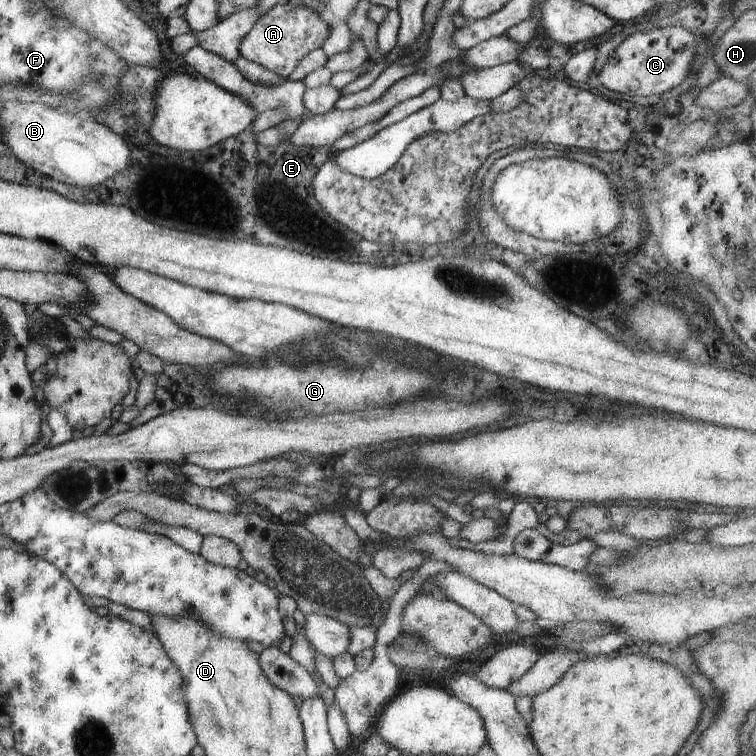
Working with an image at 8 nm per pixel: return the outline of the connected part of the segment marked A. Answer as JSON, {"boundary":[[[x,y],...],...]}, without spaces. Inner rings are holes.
{"boundary":[[[286,2],[274,4],[257,17],[249,32],[239,41],[239,54],[248,61],[264,66],[269,72],[287,77],[307,52],[319,48],[330,35],[331,26],[319,16],[321,14],[309,7],[296,6],[288,10]]]}

